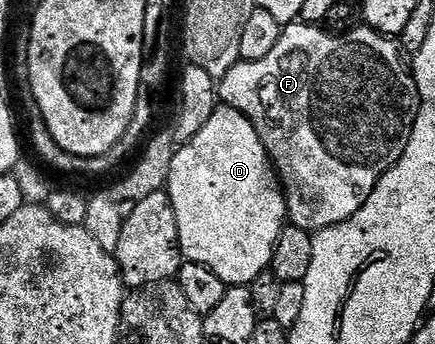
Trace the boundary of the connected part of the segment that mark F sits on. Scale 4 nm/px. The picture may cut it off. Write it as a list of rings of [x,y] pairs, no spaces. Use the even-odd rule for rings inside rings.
[[[296,21],[284,26],[277,46],[273,48],[273,53],[269,53],[269,57],[261,57],[261,61],[237,62],[233,65],[233,69],[229,69],[229,73],[225,73],[223,79],[218,80],[218,98],[226,106],[237,109],[251,122],[253,129],[257,129],[257,137],[261,137],[271,162],[275,164],[281,190],[287,201],[290,226],[314,233],[351,219],[353,213],[357,213],[357,209],[361,209],[365,201],[369,201],[373,189],[381,181],[383,174],[399,160],[401,153],[405,153],[405,145],[409,145],[409,137],[417,121],[419,90],[415,84],[412,68],[408,60],[406,63],[403,58],[405,58],[405,52],[398,38],[379,35],[366,25],[356,26],[354,31],[348,31],[346,35],[333,35],[322,26]]]

